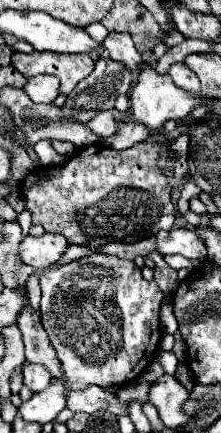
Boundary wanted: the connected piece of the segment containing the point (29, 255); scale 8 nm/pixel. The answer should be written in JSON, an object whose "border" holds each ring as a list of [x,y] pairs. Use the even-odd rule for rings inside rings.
{"border":[[[42,234],[38,238],[34,236],[26,236],[22,242],[20,242],[20,250],[18,254],[22,256],[22,262],[32,266],[32,268],[48,268],[50,264],[54,264],[62,252],[66,250],[68,242],[64,236],[60,234]]]}

